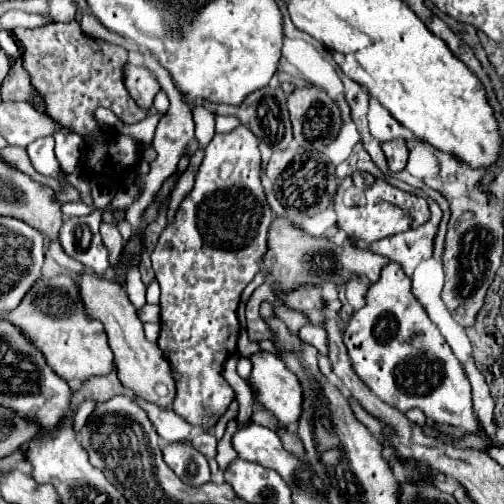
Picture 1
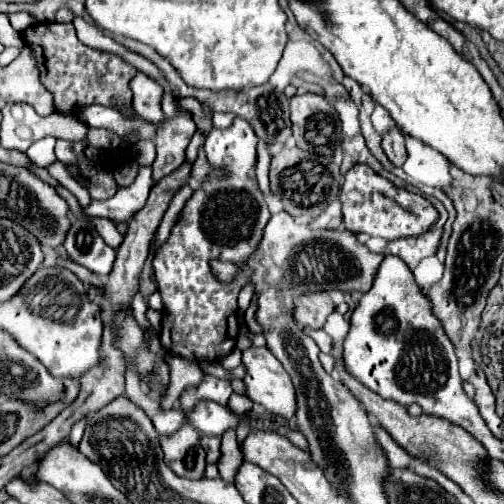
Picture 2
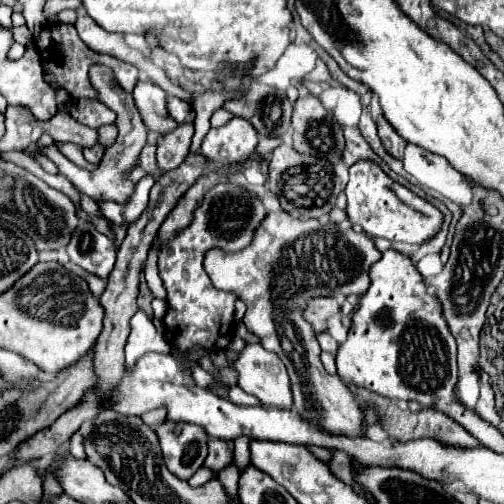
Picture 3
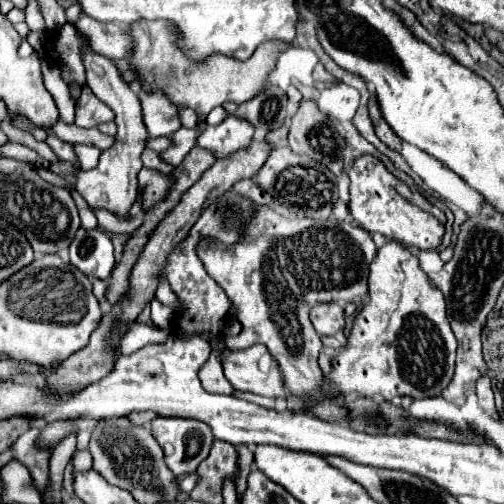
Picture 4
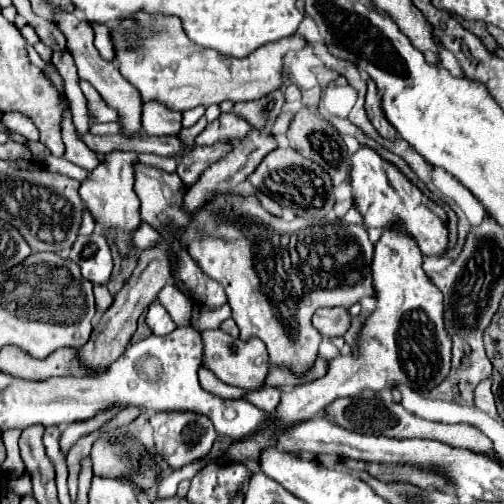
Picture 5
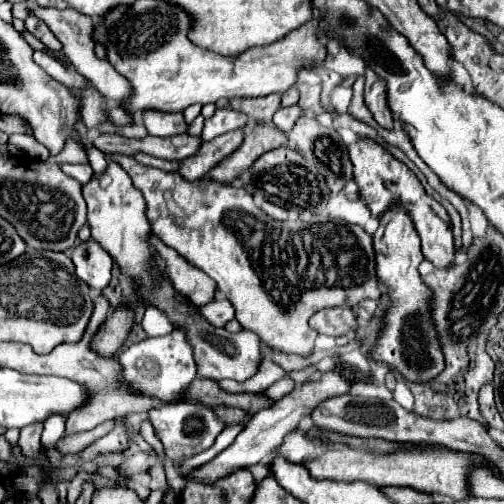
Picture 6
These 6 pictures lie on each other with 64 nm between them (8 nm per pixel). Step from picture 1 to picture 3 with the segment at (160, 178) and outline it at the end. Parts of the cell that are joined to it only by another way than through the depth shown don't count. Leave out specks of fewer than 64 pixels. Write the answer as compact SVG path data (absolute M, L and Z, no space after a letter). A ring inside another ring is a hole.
M180 124L176 130L158 138L158 164L164 172L178 168L190 152L190 142L194 136L192 124Z

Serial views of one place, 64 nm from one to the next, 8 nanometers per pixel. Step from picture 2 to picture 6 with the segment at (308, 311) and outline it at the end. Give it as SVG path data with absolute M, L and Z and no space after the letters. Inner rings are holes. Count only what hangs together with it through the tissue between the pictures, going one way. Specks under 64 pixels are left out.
M348 306L324 308L324 310L316 312L310 318L310 326L318 334L326 334L326 336L346 336L346 334L354 334L358 330L356 310L354 308L348 308Z

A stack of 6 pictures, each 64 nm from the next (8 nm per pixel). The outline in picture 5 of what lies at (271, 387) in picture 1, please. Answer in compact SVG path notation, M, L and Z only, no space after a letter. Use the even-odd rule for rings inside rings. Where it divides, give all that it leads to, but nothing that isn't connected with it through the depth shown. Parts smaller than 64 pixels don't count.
M202 330L202 344L204 344L204 352L202 352L202 368L210 370L212 374L216 374L222 382L234 384L234 386L242 386L242 388L254 388L258 390L264 382L264 376L268 372L268 352L264 348L264 344L260 342L260 338L250 338L250 340L240 340L240 338L232 338L230 334L218 330Z

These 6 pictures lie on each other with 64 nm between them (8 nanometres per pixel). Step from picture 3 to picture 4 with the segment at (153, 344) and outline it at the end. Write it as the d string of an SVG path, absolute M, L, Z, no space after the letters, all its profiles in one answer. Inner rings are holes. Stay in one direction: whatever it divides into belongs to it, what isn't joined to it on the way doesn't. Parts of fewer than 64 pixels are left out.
M134 322L130 334L122 340L122 352L124 352L124 354L130 354L132 350L142 348L144 344L150 344L150 342L164 342L166 336L168 336L168 334L162 332L162 330L158 330L158 328L152 328L152 326Z

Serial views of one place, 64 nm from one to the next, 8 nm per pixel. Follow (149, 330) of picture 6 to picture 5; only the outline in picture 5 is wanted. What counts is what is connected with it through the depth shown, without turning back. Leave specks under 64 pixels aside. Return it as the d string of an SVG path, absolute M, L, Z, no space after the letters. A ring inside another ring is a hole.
M154 300L154 302L148 306L146 326L148 326L150 332L156 334L156 336L166 336L166 334L170 334L170 332L176 328L176 324L174 324L172 318L168 316L166 308L164 308L158 300Z

